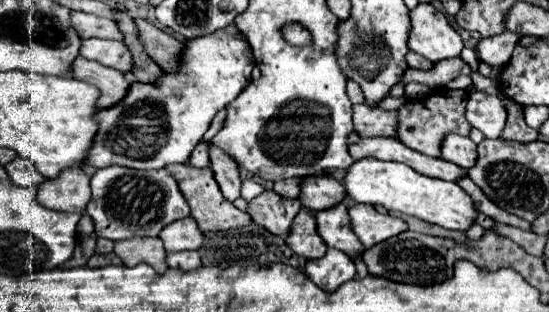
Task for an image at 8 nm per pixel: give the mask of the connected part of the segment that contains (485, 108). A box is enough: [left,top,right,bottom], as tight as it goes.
[467,92,505,138]

